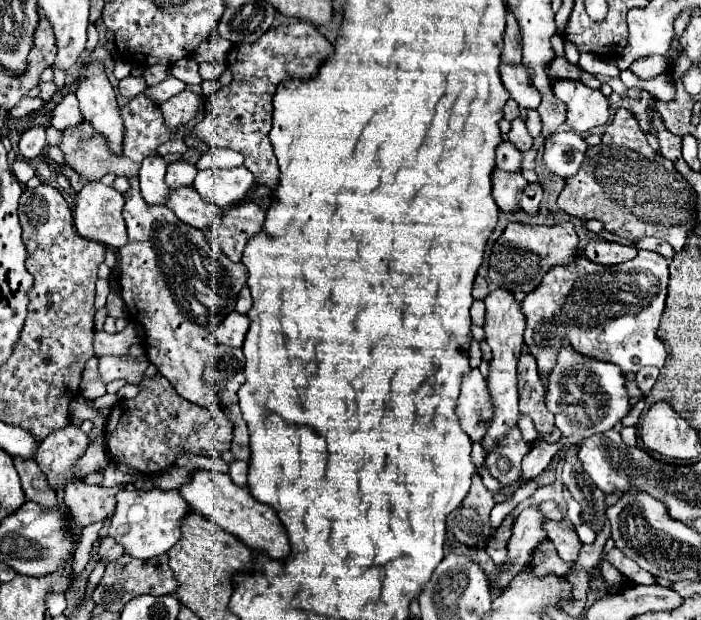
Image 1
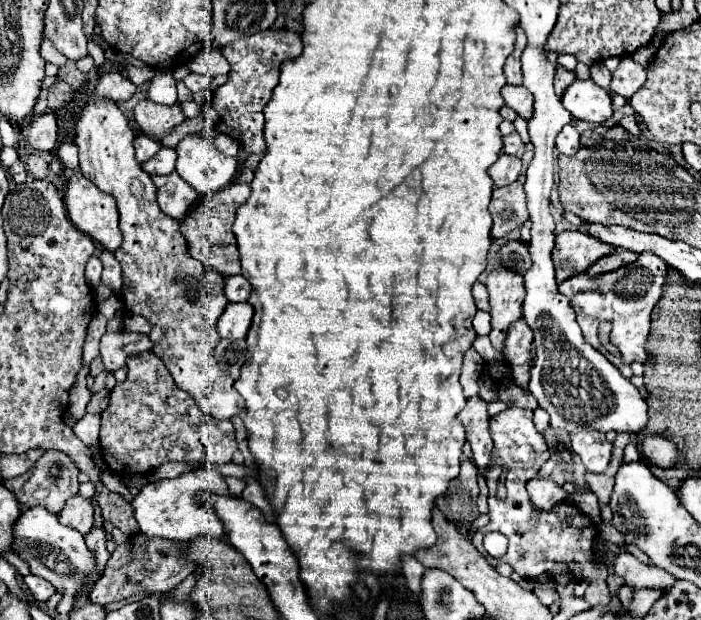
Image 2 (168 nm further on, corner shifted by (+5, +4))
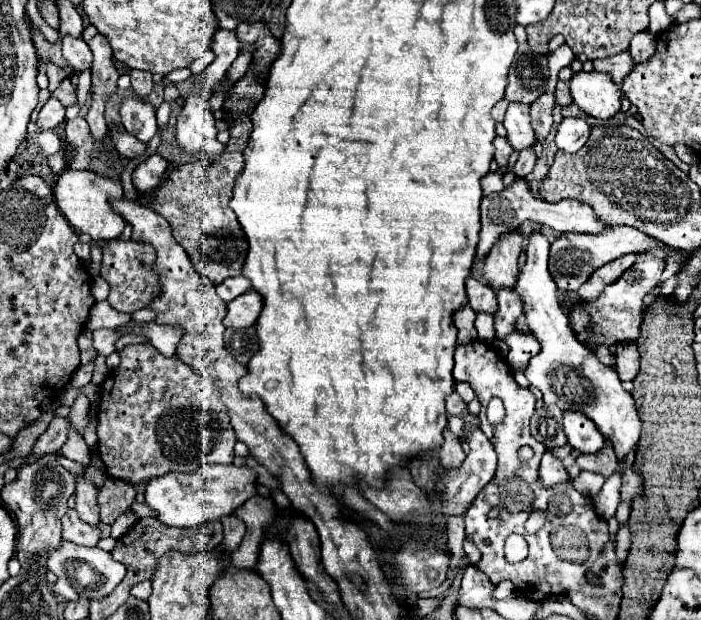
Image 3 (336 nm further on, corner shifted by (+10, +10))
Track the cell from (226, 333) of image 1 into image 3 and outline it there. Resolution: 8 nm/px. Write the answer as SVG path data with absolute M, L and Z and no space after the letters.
M250 289L248 293L236 297L228 303L228 313L224 317L226 327L252 327L262 311L264 303L260 293Z

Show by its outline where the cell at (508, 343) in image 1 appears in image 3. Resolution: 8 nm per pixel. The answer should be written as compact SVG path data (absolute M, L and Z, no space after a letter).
M520 227L500 235L492 245L486 263L484 263L484 277L492 287L512 287L518 279L518 257L522 253L524 237Z

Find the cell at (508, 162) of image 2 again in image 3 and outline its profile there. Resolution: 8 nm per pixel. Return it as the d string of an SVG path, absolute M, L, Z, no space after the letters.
M498 171L498 173L488 173L484 179L482 179L482 193L484 193L484 197L488 197L488 195L492 195L492 193L500 193L500 189L504 189L504 185L502 185L502 173Z

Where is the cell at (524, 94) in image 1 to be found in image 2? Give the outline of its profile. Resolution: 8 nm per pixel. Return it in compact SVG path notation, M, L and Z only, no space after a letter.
M505 85L503 87L503 99L505 105L515 109L521 117L529 119L533 115L533 95L529 95L529 91L525 91L523 85Z

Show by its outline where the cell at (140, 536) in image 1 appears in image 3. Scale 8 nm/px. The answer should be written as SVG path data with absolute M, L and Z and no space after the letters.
M202 465L194 473L168 473L150 479L146 485L146 503L158 511L158 521L170 527L198 527L210 519L232 515L240 505L256 495L258 477L248 467Z

